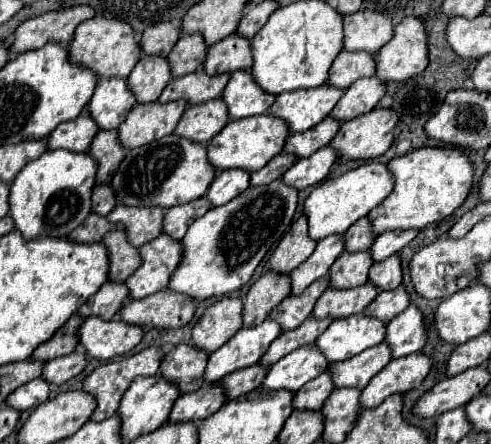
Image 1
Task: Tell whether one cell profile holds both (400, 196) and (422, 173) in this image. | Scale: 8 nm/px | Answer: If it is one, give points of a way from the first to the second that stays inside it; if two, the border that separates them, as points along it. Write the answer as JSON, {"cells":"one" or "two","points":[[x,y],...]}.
{"cells":"one","points":[[411,188]]}

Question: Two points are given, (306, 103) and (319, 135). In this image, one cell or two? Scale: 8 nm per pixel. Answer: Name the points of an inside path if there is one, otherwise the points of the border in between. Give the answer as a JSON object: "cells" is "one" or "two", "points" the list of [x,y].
{"cells":"two","points":[[289,135],[305,132],[306,130],[312,129],[314,126],[317,126],[320,122],[322,122],[322,120],[325,120],[327,117],[329,117]]}

